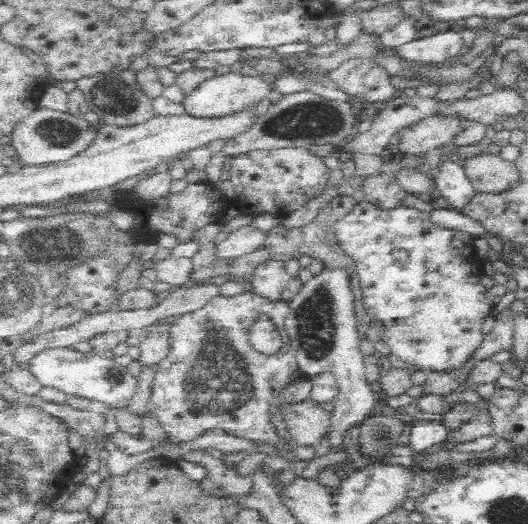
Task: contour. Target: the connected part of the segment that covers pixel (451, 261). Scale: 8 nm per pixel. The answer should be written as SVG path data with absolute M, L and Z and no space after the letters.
M362 201L350 211L350 214L343 216L337 220L334 225L335 238L337 246L349 260L354 262L354 270L356 270L357 285L360 288L360 304L364 308L364 314L370 316L371 320L376 320L382 324L380 341L388 344L394 356L408 362L410 365L419 367L420 370L436 370L442 372L444 369L458 368L460 364L474 352L474 349L482 342L483 334L481 324L488 314L494 314L494 305L488 299L488 289L480 283L480 276L483 273L483 266L480 258L473 250L473 237L471 234L462 231L454 231L452 229L443 229L432 220L430 213L418 211L408 204L396 205L394 208L383 209L374 205L372 202Z

